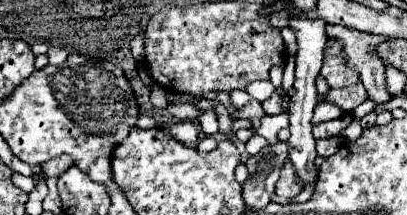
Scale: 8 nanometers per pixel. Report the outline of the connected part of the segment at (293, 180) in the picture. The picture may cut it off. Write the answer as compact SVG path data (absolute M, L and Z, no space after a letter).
M290 161L284 163L282 171L280 171L280 179L278 179L278 185L276 185L276 195L282 195L282 197L294 197L302 191L302 185L298 181L298 177L294 175L294 169L290 165Z

